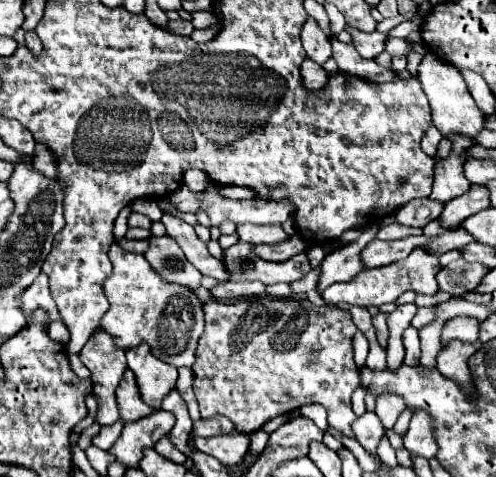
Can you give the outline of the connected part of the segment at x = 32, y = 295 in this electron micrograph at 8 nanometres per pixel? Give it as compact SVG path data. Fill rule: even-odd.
M39 273L39 277L19 295L19 307L21 307L23 315L27 315L27 321L33 319L33 313L37 309L43 309L47 313L49 321L61 321L59 309L55 307L55 301L53 301L53 297L49 293L45 273Z

